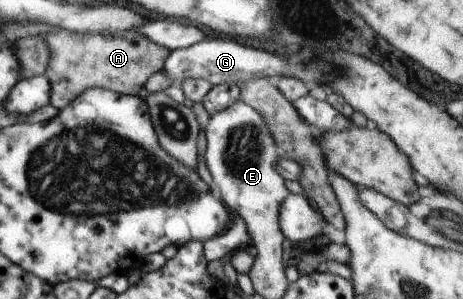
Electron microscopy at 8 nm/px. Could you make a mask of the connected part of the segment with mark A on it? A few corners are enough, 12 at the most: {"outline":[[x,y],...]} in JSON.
{"outline":[[140,30],[45,34],[52,104],[139,95],[171,53]]}

